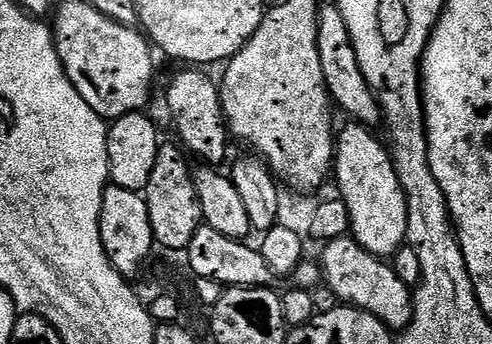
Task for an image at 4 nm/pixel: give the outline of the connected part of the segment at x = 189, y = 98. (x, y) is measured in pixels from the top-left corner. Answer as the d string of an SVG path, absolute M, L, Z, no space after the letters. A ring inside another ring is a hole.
M205 70L185 71L189 72L179 73L169 88L169 112L173 115L174 126L177 127L176 139L194 157L197 155L201 162L209 166L221 166L225 155L229 152L231 133L225 122L225 111L221 108L221 90L218 81L212 80Z

